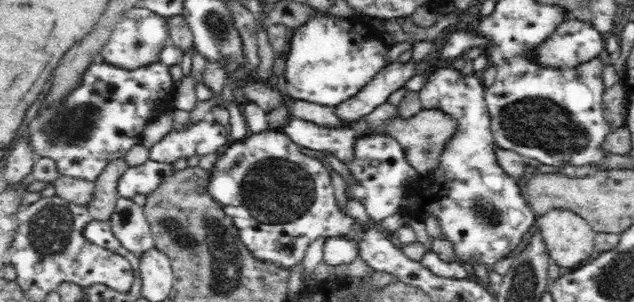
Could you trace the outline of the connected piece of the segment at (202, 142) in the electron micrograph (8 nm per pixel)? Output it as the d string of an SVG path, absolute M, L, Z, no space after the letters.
M209 117L192 123L190 127L184 125L168 133L162 141L149 148L149 159L160 163L174 163L178 158L192 157L192 155L208 155L220 148L228 147L232 143L231 131L228 126L212 121Z

